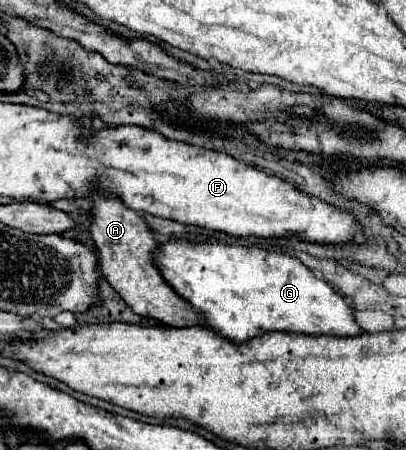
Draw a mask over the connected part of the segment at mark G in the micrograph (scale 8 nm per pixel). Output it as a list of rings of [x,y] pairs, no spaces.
[[[170,241],[158,247],[156,267],[166,283],[202,315],[200,325],[232,343],[250,341],[262,331],[336,337],[364,333],[344,297],[296,257],[284,253],[224,243]]]

